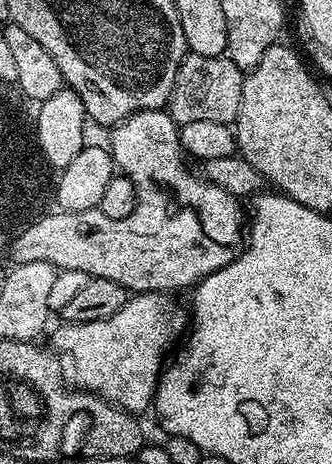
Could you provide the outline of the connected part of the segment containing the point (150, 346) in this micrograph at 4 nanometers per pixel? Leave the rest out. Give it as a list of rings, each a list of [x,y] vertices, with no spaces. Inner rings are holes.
[[[136,293],[124,303],[124,307],[120,307],[120,311],[116,311],[116,315],[108,315],[108,319],[96,319],[92,323],[59,324],[59,329],[54,333],[53,348],[64,362],[65,372],[72,381],[74,376],[73,384],[79,390],[92,393],[128,413],[142,415],[145,409],[149,410],[167,360],[166,352],[177,343],[178,336],[182,332],[183,336],[188,329],[187,310],[185,313],[172,298],[164,293]]]

